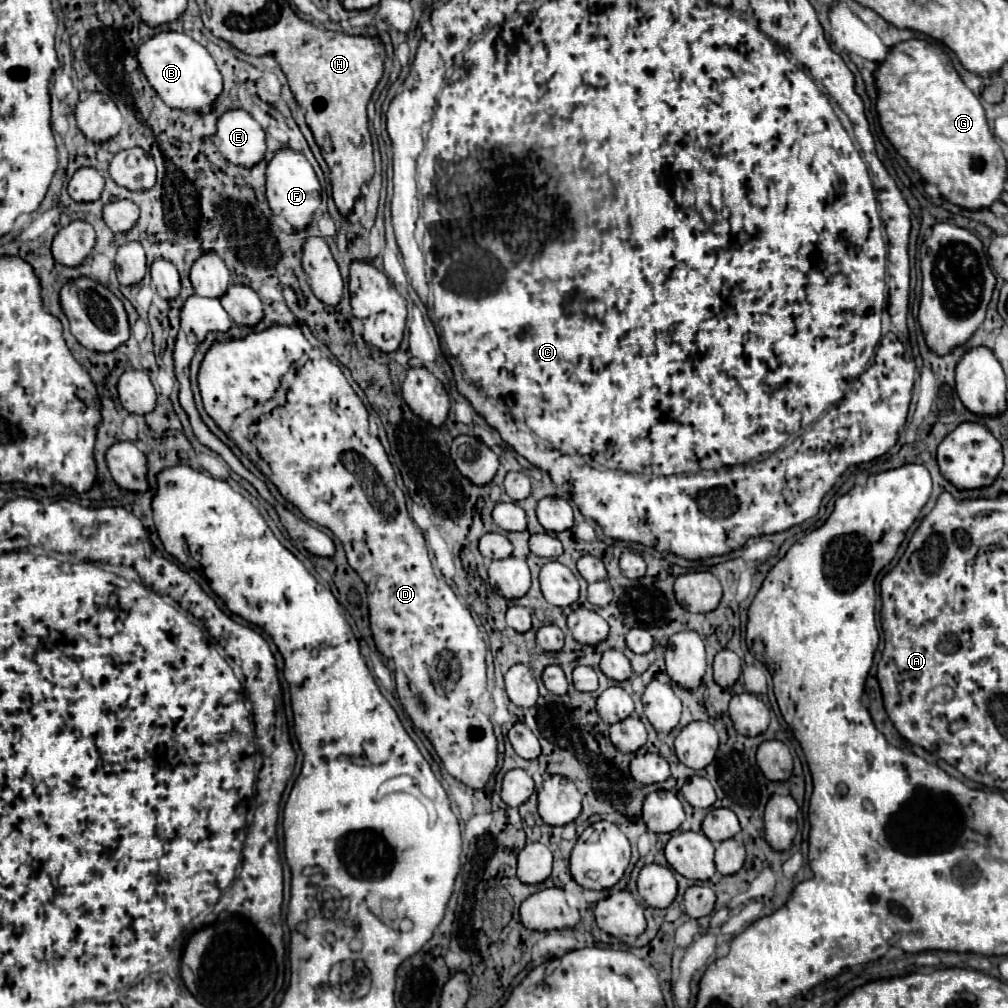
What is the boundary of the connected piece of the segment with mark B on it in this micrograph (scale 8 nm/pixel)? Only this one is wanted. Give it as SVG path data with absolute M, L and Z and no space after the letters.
M158 33L138 47L138 61L150 85L172 109L210 113L222 93L222 75L210 53L184 33Z

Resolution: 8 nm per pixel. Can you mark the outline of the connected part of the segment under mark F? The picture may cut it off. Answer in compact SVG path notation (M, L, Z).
M282 149L274 155L274 159L268 163L266 169L266 197L272 213L284 217L294 231L304 231L314 221L314 213L322 201L320 183L312 165L306 161L302 153L296 153L292 149Z

